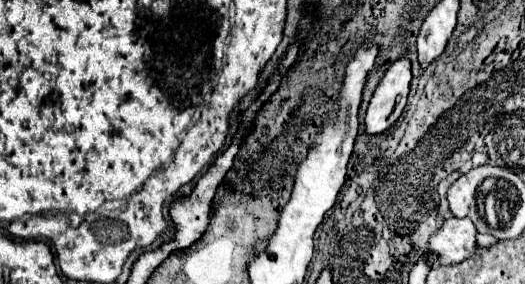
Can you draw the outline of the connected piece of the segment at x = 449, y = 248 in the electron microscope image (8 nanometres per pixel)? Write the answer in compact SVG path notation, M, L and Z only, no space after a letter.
M450 217L444 225L430 237L426 261L432 267L454 265L464 261L474 253L476 247L476 229L468 217L456 219Z

